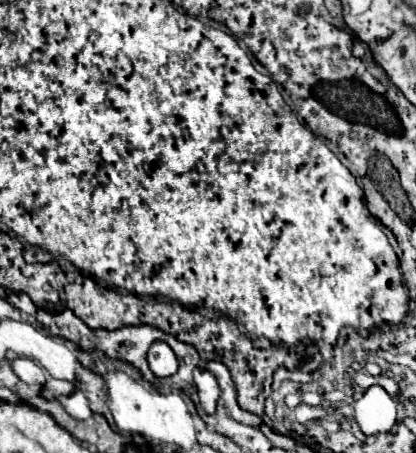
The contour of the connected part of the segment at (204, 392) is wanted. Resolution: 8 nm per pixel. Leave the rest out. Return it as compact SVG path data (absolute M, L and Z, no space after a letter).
M194 368L194 384L200 396L200 404L204 408L206 414L214 414L216 412L216 402L220 396L220 386L216 382L216 378L202 368Z

